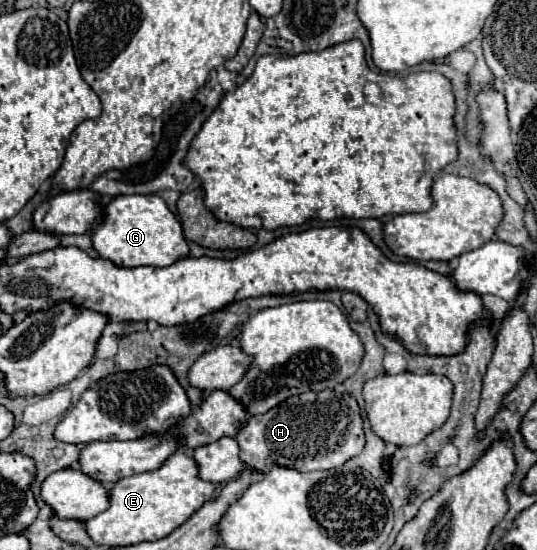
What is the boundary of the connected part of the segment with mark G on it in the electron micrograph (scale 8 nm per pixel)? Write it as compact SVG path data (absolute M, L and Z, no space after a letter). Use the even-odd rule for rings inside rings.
M158 194L116 196L106 208L104 218L92 232L94 250L100 258L108 258L116 266L170 266L190 254L182 234L180 220L170 212Z

